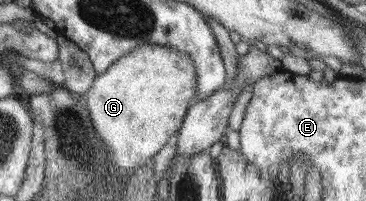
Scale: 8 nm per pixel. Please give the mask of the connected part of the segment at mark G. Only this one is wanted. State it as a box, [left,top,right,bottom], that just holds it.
[82,44,198,175]

